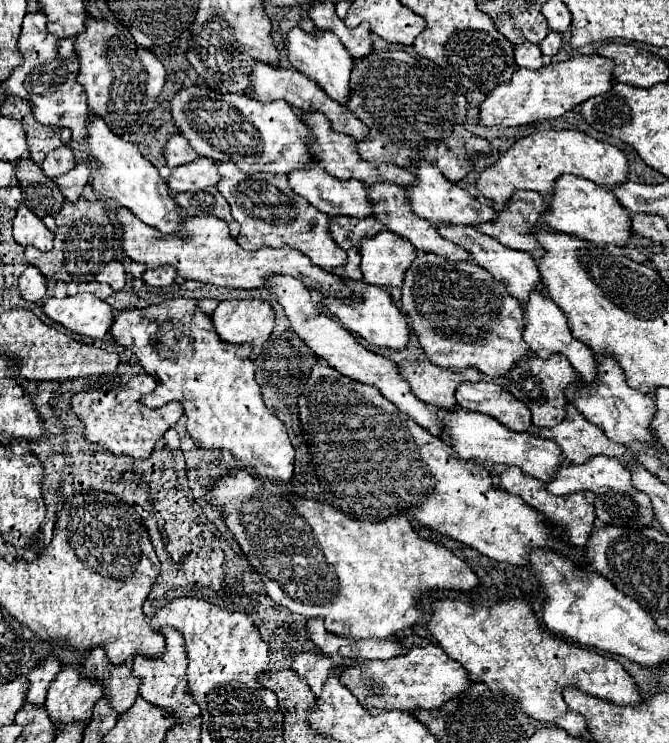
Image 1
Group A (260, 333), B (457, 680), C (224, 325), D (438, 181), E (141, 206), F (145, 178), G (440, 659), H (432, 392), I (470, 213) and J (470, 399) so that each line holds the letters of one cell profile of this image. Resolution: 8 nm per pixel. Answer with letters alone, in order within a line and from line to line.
A C
B G
D I
E F
H
J

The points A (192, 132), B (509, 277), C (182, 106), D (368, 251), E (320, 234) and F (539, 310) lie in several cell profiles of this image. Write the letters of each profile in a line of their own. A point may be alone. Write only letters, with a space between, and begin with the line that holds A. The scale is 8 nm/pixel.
A C
B
D
E
F

